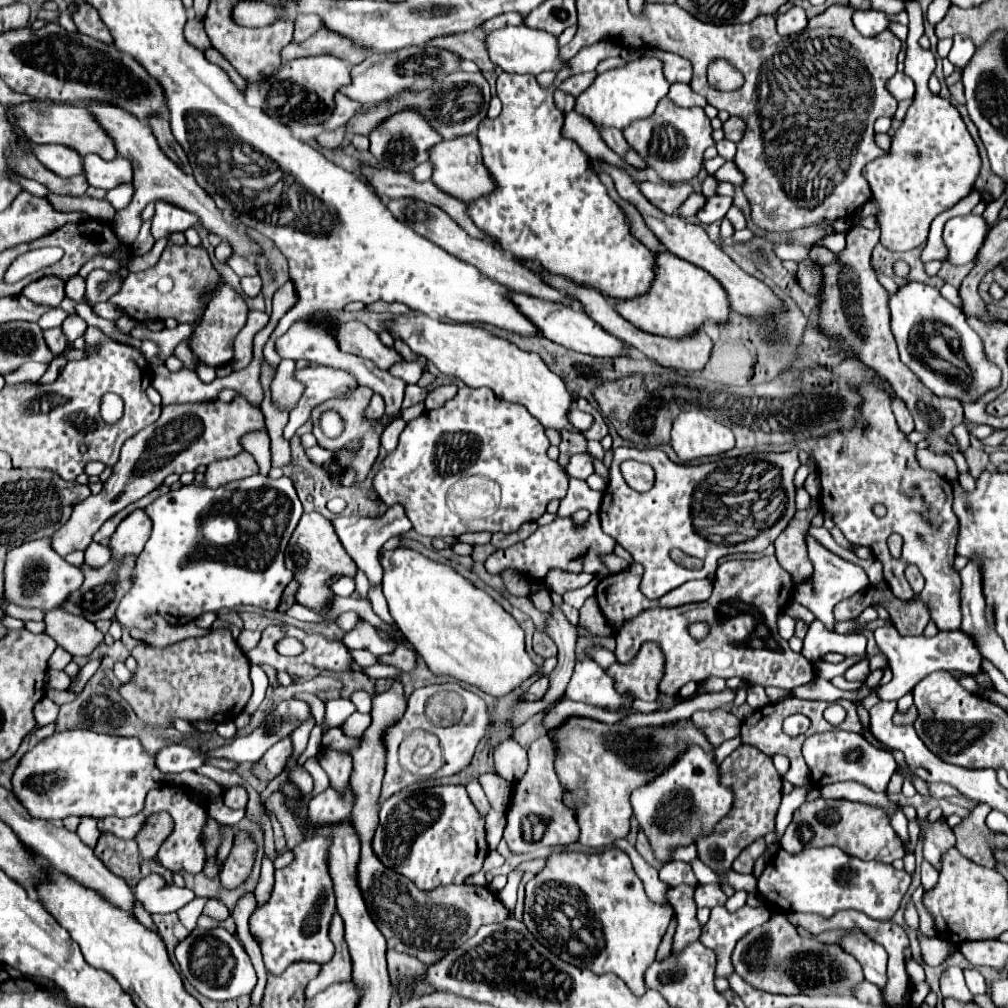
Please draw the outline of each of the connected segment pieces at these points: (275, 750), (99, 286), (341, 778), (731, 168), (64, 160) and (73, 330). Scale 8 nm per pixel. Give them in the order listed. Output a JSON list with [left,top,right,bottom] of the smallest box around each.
[[255,739,291,779],[85,269,123,303],[319,749,351,795],[713,161,743,185],[37,147,83,177],[61,317,87,349]]

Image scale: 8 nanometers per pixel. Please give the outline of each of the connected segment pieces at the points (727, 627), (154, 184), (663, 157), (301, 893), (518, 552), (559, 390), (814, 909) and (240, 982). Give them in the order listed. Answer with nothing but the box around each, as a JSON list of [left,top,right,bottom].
[[615,555,815,695],[85,101,259,257],[623,97,715,181],[249,837,337,975],[485,514,615,579],[387,315,581,433],[757,847,911,919],[175,927,257,1001]]

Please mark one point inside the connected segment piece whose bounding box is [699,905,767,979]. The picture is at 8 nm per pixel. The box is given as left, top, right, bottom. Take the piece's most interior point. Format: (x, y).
(721, 933)

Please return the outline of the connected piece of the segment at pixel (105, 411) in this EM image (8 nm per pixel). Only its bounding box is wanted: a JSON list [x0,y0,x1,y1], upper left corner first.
[101,393,121,423]

